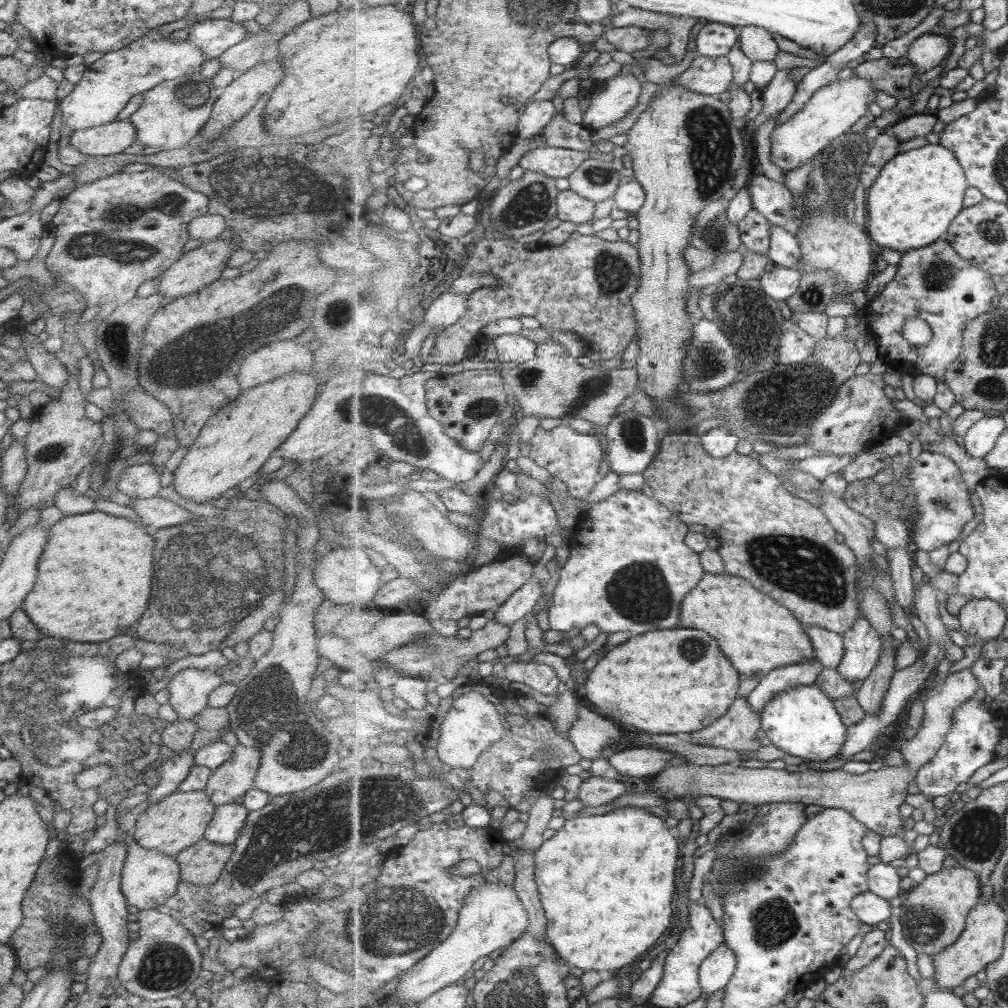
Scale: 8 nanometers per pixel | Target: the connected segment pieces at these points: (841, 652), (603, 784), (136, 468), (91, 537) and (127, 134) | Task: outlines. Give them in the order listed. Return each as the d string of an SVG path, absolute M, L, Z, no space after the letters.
M818 625L807 631L814 641L820 662L828 668L840 668L846 654L845 636Z
M590 777L580 786L578 798L590 808L590 806L610 804L627 793L629 791L626 789L626 784L616 781L614 778Z
M152 462L126 467L118 480L118 490L131 500L159 496L162 487L161 474Z
M102 511L86 512L82 514L64 515L54 526L48 529L48 544L46 544L46 554L42 552L40 562L38 562L38 580L34 590L28 594L28 598L24 600L22 609L32 622L38 626L38 630L42 630L44 634L52 636L52 638L70 638L70 640L80 640L80 642L106 642L112 636L124 632L128 626L136 624L142 614L148 610L148 600L150 600L150 588L152 588L152 568L154 568L154 538L146 532L146 525L141 526L139 523L132 522L128 518L116 518L116 516Z
M114 120L72 133L71 145L87 156L124 153L137 140L136 127L131 122Z

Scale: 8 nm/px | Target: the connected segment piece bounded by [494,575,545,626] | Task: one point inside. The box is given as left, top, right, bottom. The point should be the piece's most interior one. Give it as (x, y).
(521, 605)

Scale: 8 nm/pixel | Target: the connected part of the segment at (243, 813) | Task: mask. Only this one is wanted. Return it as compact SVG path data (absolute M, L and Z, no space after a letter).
M243 804L217 806L204 840L213 844L234 844L244 828L249 810Z

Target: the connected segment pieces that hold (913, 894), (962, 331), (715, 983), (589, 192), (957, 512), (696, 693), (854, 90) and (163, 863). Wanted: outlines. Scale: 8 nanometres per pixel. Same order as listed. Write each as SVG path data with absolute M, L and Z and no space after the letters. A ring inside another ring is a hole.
M962 865L941 870L938 874L927 875L921 884L915 885L909 891L909 897L898 911L904 928L904 937L918 953L930 957L956 944L967 930L972 911L984 902L984 882L985 879L980 874Z
M947 237L931 247L904 253L903 262L898 266L897 280L864 309L868 329L876 338L880 357L886 361L890 371L914 376L928 374L938 379L939 393L933 402L936 408L949 412L958 403L958 397L950 390L944 376L964 350L968 325L1002 302L1000 290L994 282L994 275L967 262ZM912 317L922 318L930 324L934 336L928 344L915 347L904 338L902 329L906 320Z
M724 942L708 960L704 961L701 968L703 992L714 994L724 988L727 989L734 979L738 965L738 954L730 948L728 942Z
M588 159L569 180L574 192L596 203L614 199L627 179L616 170L612 161Z
M924 450L910 464L912 487L916 491L917 505L912 508L915 521L912 525L915 548L932 553L960 540L964 526L976 518L972 492L960 465L948 455Z
M686 628L678 630L660 629L648 634L633 635L610 650L588 674L586 688L589 701L599 712L612 714L614 718L638 726L652 734L682 734L698 732L712 726L718 718L730 712L740 694L740 672L734 668L732 660L722 652L718 640L700 629Z
M854 76L854 79L838 79L814 94L814 98L792 120L777 126L772 134L770 160L787 172L803 167L817 158L836 138L844 136L870 112L870 104L878 100L876 83L872 79Z
M131 833L123 834L123 841L128 852L122 867L121 890L130 906L140 911L156 909L176 892L180 884L180 865L174 856L139 846Z

